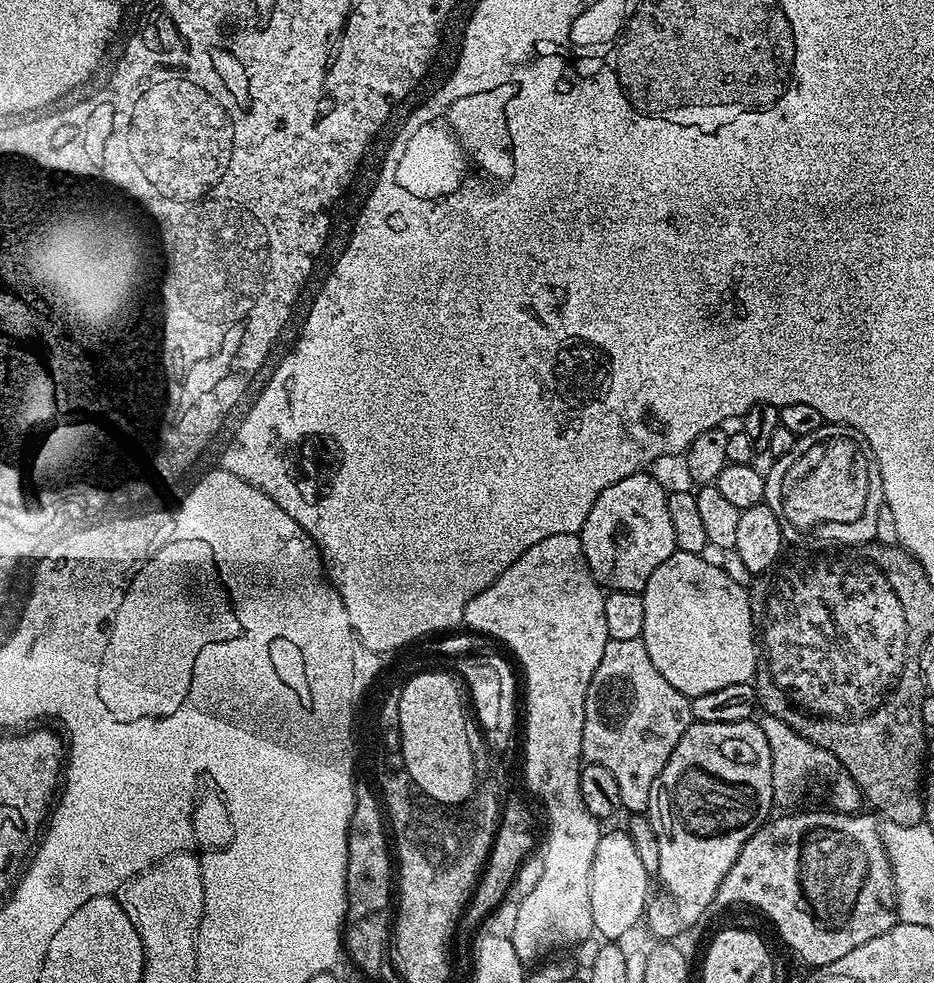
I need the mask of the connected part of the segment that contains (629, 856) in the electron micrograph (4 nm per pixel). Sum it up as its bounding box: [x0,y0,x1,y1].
[588,831,650,941]

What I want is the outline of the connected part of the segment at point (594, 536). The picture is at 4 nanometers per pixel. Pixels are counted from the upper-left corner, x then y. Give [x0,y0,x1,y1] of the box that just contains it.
[578,470,678,593]

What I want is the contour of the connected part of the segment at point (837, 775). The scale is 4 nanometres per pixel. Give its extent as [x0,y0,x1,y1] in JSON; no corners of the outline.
[758,714,862,814]

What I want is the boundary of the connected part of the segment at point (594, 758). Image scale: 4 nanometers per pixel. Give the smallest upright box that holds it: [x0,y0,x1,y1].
[580,639,693,813]

